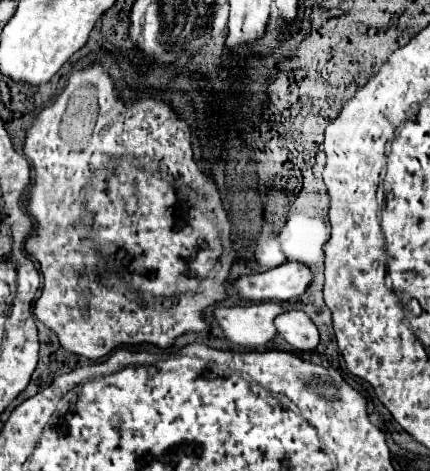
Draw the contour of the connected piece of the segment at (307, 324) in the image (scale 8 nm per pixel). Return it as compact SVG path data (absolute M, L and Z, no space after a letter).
M303 311L283 313L275 319L275 327L279 335L297 351L315 351L319 345L319 331Z

